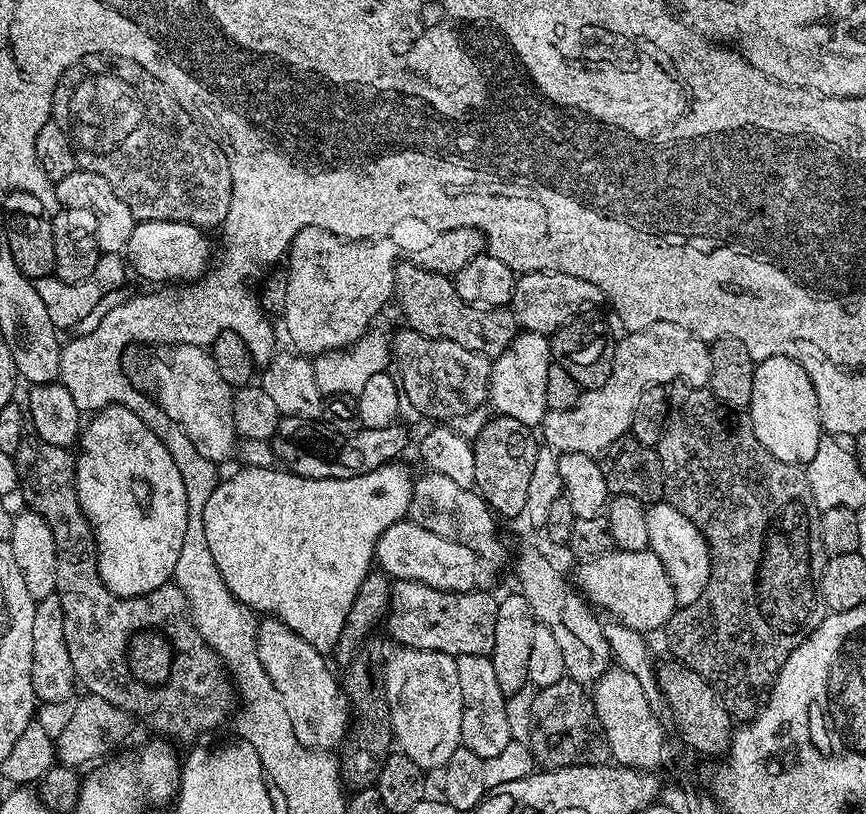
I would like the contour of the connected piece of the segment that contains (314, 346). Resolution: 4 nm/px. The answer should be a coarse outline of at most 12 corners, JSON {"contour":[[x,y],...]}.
{"contour":[[304,228],[286,257],[297,353],[343,349],[396,291],[391,239]]}

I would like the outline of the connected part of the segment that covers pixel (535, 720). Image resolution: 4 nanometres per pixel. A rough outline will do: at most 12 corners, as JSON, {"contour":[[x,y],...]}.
{"contour":[[565,676],[537,689],[528,744],[549,769],[611,752],[591,695]]}

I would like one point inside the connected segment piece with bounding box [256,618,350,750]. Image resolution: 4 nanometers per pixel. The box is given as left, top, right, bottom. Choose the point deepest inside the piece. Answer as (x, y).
(314, 697)

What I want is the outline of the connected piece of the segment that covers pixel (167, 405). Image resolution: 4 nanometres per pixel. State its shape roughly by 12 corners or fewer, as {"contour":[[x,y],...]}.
{"contour":[[174,344],[135,379],[202,458],[238,448],[233,385]]}

